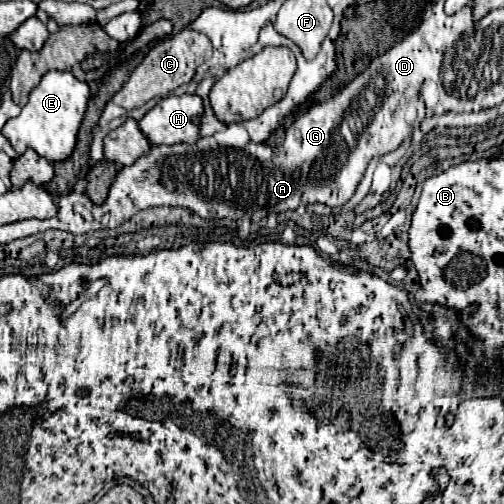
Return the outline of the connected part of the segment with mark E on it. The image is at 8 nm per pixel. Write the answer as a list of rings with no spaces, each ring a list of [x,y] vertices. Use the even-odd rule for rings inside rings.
[[[47,72],[29,94],[29,102],[23,106],[21,114],[7,120],[3,136],[11,142],[17,154],[23,154],[25,148],[33,148],[49,162],[65,160],[73,152],[89,96],[89,86],[77,80],[71,72]]]

